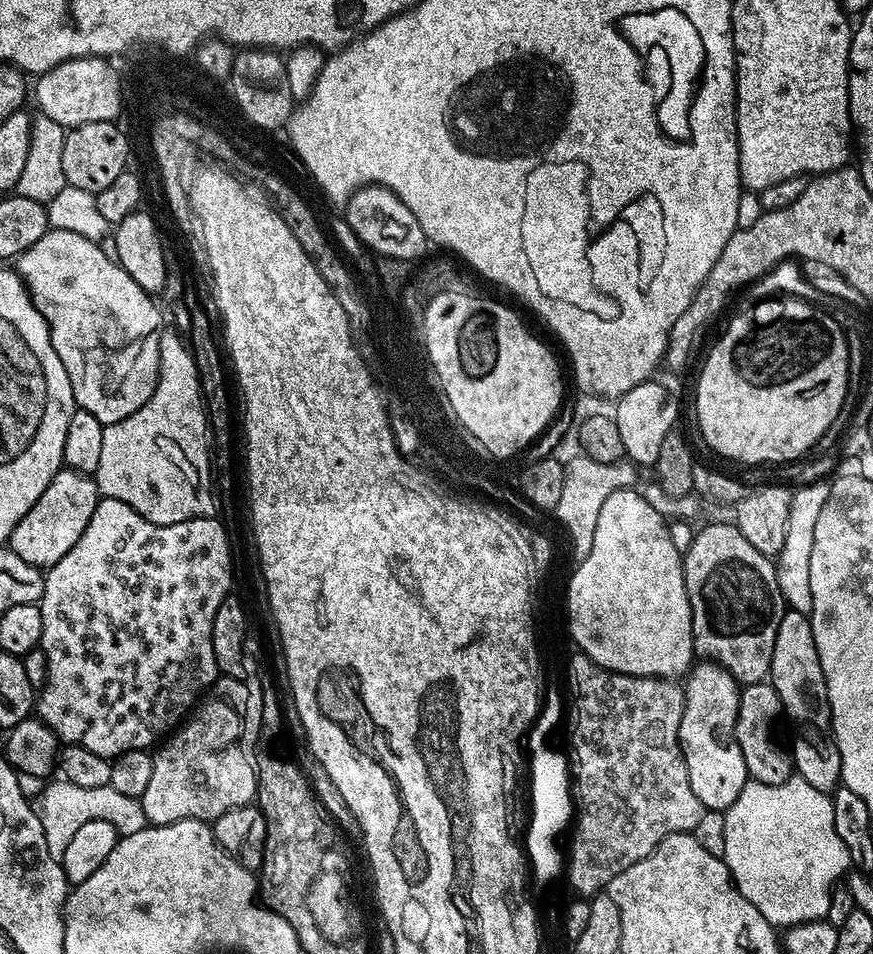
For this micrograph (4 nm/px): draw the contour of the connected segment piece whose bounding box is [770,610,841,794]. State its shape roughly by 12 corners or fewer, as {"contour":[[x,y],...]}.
{"contour":[[807,612],[778,622],[770,682],[797,777],[834,793],[822,662]]}

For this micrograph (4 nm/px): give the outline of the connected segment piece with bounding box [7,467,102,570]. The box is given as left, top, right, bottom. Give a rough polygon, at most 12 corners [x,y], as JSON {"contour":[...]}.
{"contour":[[65,467],[14,526],[7,547],[52,568],[82,538],[101,498]]}

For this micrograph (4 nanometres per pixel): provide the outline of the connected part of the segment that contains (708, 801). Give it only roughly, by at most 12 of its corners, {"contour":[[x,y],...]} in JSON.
{"contour":[[700,662],[682,687],[690,790],[724,812],[750,779],[741,685]]}

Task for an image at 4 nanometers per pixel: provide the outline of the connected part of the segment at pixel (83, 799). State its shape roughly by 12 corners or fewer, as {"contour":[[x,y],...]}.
{"contour":[[47,783],[33,803],[60,862],[85,822],[119,837],[148,826],[140,799],[110,786]]}

